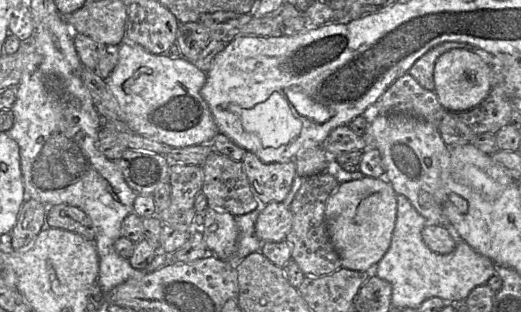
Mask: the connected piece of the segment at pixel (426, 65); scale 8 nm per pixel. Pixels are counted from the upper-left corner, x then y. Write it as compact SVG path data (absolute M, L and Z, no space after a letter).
M445 42L435 46L419 58L414 65L410 68L410 75L426 90L434 91L434 67L438 58L447 51L454 49L464 49L478 55L483 62L488 66L490 65L493 55L473 47L469 44L458 43L458 42Z

